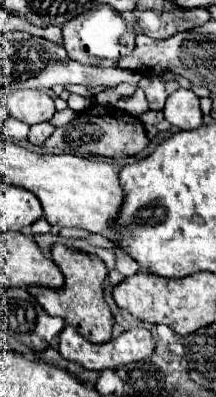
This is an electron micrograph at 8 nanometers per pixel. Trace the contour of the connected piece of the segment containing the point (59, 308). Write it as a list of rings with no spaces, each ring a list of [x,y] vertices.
[[[55,243],[51,247],[51,255],[55,265],[61,269],[65,283],[59,289],[47,289],[41,285],[29,285],[27,291],[39,301],[39,305],[49,313],[65,319],[65,323],[73,325],[87,341],[91,343],[105,343],[111,339],[111,327],[113,327],[113,315],[103,299],[103,281],[107,277],[107,267],[97,255],[89,255],[77,249],[69,249],[61,243]]]

